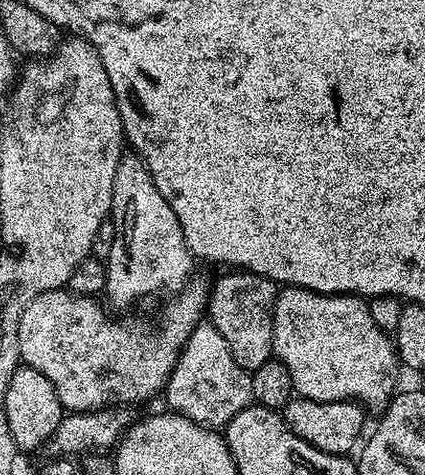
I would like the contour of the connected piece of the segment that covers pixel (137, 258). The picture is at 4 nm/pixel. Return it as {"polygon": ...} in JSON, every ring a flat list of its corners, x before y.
{"polygon":[[123,154,116,169,116,181,112,181,112,218,116,225,116,241,112,253,105,259,105,298,110,298,118,307,126,307,145,295,157,291,177,293,191,282,190,270,196,264,190,246,184,241,180,221,172,213,172,205,164,201,152,173,148,173,146,163,139,155]]}

